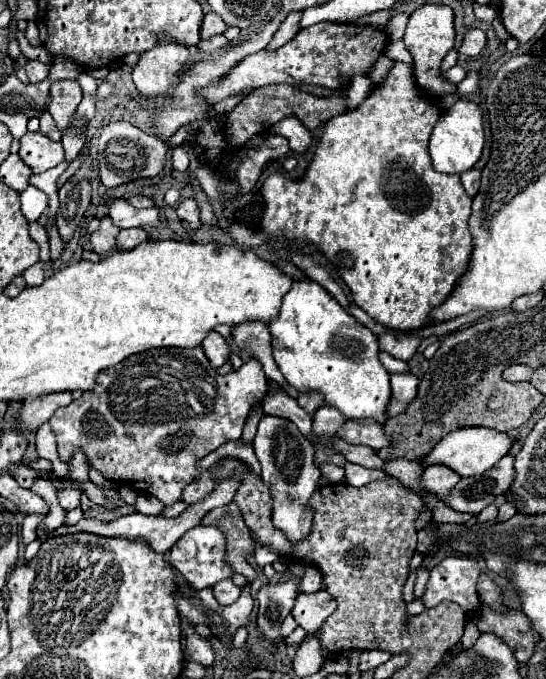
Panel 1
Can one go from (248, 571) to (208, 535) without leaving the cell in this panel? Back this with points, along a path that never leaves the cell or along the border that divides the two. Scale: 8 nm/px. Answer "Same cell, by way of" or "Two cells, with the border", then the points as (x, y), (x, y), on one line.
Two cells, with the border (201, 524), (214, 525), (222, 529), (226, 537), (226, 558), (234, 572)

